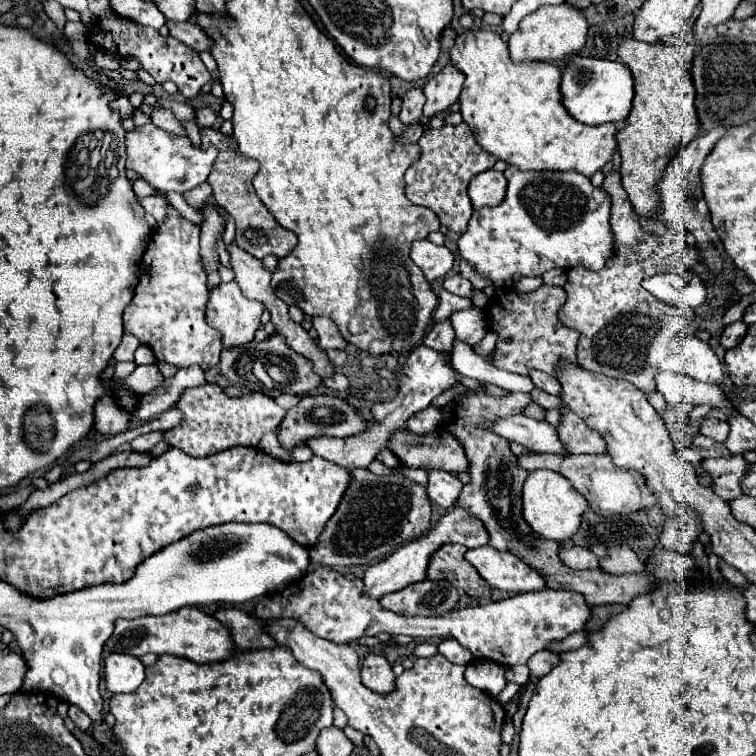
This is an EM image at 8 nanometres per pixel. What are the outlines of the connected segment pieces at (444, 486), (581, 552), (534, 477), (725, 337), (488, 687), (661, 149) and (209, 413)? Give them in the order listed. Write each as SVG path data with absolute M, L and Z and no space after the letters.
M426 471L426 473L428 473L426 483L428 497L440 507L452 507L460 495L462 481L448 471Z
M566 545L564 551L560 551L560 559L570 569L596 569L600 565L600 559L588 547L580 545Z
M548 469L528 473L528 479L522 489L522 501L524 501L524 519L528 519L532 529L538 535L554 541L570 539L582 523L582 513L588 509L588 501L584 499L584 495L574 491L568 479L564 479L564 475Z
M744 321L730 323L730 325L726 325L726 327L724 327L724 331L722 331L722 337L720 337L720 343L722 343L726 349L730 349L730 347L736 347L736 345L738 345L738 343L744 339L746 331L748 331L748 325L746 325Z
M474 659L466 667L466 681L472 687L478 687L484 693L496 697L506 685L504 671L506 667L500 667L500 663L492 663L488 659Z
M624 39L618 47L618 57L634 75L632 111L620 127L616 139L622 155L622 187L626 189L636 213L646 219L656 219L662 209L662 179L672 155L700 133L696 119L696 89L692 87L692 51L690 47L666 43L642 43Z
M216 383L186 389L178 399L176 409L182 411L184 419L180 421L180 425L164 431L162 439L170 447L178 447L192 457L208 457L212 453L220 453L238 445L258 447L262 435L268 431L276 431L286 413L274 403L272 397L264 393L252 391L248 395L228 397L224 389Z

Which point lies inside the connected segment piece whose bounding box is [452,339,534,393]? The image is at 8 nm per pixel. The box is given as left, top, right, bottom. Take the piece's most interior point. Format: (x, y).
(465, 360)

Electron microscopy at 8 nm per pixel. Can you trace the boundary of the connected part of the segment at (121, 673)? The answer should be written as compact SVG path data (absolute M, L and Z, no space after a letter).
M110 653L104 659L104 677L110 693L132 693L144 681L144 665L138 657Z

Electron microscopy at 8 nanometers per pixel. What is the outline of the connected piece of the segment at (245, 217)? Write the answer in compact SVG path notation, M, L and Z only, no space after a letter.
M202 129L202 149L210 147L210 145L218 147L218 157L214 161L214 169L208 177L208 183L214 189L216 203L220 207L224 207L236 221L236 243L240 243L240 247L244 251L248 251L250 255L254 255L258 259L262 259L270 253L274 253L278 257L292 253L296 247L296 235L288 233L284 227L280 227L280 223L276 223L276 219L262 205L262 199L256 195L256 191L252 187L252 179L258 171L258 163L254 159L240 155L240 151L236 151L234 137L224 137L216 129Z

